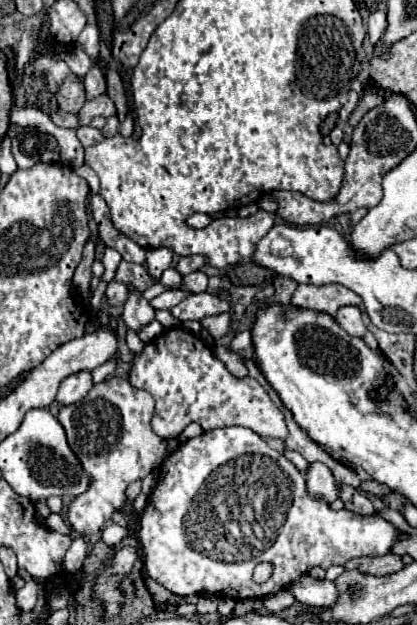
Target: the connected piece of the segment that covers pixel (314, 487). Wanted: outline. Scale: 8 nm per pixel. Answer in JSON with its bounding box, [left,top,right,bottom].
[305,463,339,501]

